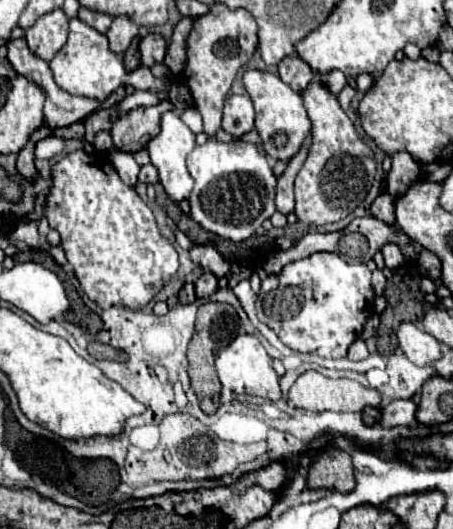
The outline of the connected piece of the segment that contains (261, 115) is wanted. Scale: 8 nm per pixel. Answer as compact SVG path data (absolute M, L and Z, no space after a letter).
M247 69L243 73L243 87L255 105L255 129L263 141L267 155L275 161L289 161L299 151L311 131L311 123L307 119L301 95L295 93L277 75L259 69Z

